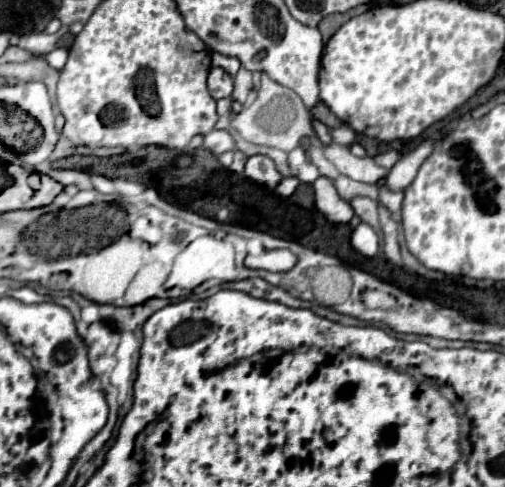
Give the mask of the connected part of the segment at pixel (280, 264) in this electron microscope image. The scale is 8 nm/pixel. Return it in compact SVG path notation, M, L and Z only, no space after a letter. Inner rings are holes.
M275 249L275 251L267 251L259 257L249 255L245 259L245 265L251 269L265 269L265 271L273 271L273 273L285 273L287 269L295 267L295 253L287 251L287 249Z

